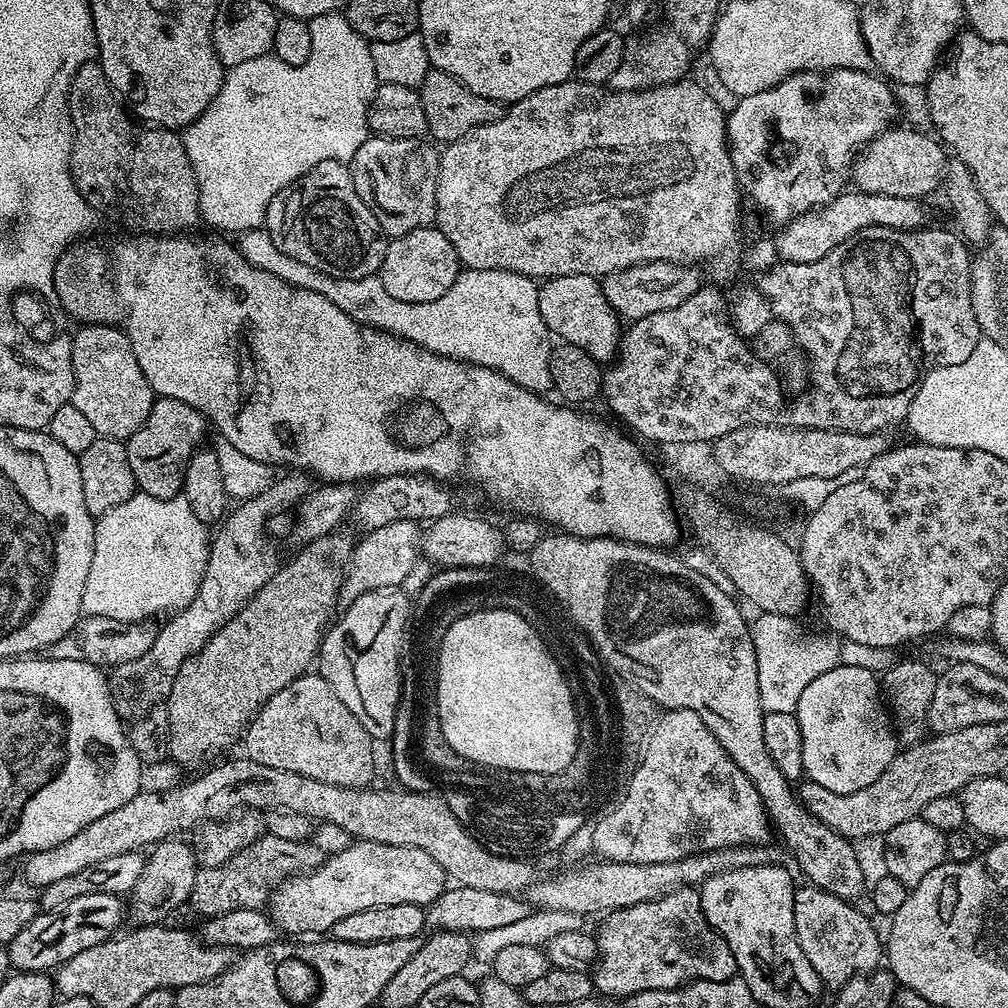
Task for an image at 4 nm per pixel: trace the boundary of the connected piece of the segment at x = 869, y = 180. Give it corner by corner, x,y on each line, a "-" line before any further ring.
893,126
881,136
875,136
869,144
864,145
862,154
857,155
854,161
854,184
859,191
920,200
943,185
944,169
948,167
949,162
949,157
944,156
945,145
935,135
927,136
927,131
917,130
911,126
900,127

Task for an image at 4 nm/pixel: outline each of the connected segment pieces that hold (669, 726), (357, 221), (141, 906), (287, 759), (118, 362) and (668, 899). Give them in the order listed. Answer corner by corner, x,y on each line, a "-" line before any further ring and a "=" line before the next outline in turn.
673,708
665,711
657,719
648,738
642,744
640,761
632,772
632,781
624,792
624,797
616,804
613,812
608,812
592,828
592,848
601,861
632,862
678,862
678,858
697,856
703,852
713,852
723,848
733,848
743,844
764,844
767,841
770,821
764,809
758,790
738,770
734,758
726,754
724,747
714,738
714,734
702,722
694,710
=
339,160
320,162
308,173
302,174
295,182
286,186
270,202
263,227
267,229
270,238
282,254
288,254
303,265
312,266
314,270
333,275
334,278
357,280
377,275
388,245
388,240
380,230
380,223
354,190
351,167
=
169,838
155,845
145,859
142,875
130,893
128,912
138,926
157,924
166,920
166,916
178,906
191,899
194,878
199,872
199,864
194,858
191,845
178,838
=
305,674
290,682
290,686
282,686
282,690
278,690
260,706
243,733
242,745
248,751
245,752
247,759
262,766
306,774
306,778
318,778
318,782
330,782
343,788
366,788
376,776
375,766
367,737
353,717
354,714
350,714
350,709
344,705
342,698
334,694
330,682
326,682
319,674
=
84,324
71,337
72,361
74,362
74,390
71,404
78,406
82,414
92,423
97,437
105,436
111,440
127,441
146,422
152,409
154,393
146,374
142,374
142,366
138,366
138,358
134,358
134,350
130,346
127,332
119,326
111,324
=
679,888
657,900
638,902
638,906
607,913
601,920
604,921
600,929
594,932
598,959
590,975
593,989
605,998
627,998
646,990
679,988
693,980
726,982
737,975
734,954
730,954
730,946
726,946
726,938
710,926
696,888

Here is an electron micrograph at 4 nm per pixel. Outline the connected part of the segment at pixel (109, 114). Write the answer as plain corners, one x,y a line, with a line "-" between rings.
99,63
83,64
74,74
68,91
68,113
72,119
72,157
68,160
72,177
82,198
97,214
125,224
136,234
184,234
201,223
199,184
183,139
175,131
145,126
133,119
121,97
112,91

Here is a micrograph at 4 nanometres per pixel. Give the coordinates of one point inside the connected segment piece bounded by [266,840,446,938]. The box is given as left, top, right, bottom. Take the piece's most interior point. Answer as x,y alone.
367,874

